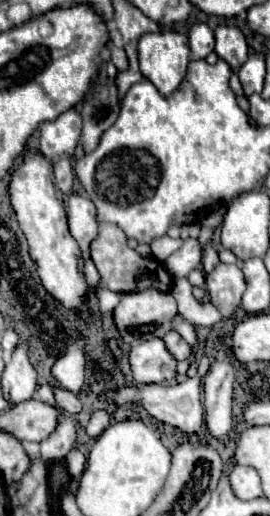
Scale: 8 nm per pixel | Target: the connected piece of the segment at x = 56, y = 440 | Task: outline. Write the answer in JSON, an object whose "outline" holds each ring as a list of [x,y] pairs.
{"outline":[[[63,414],[63,418],[59,420],[59,426],[55,428],[55,432],[41,442],[41,458],[45,462],[61,460],[73,448],[73,442],[75,442],[75,426]]]}

